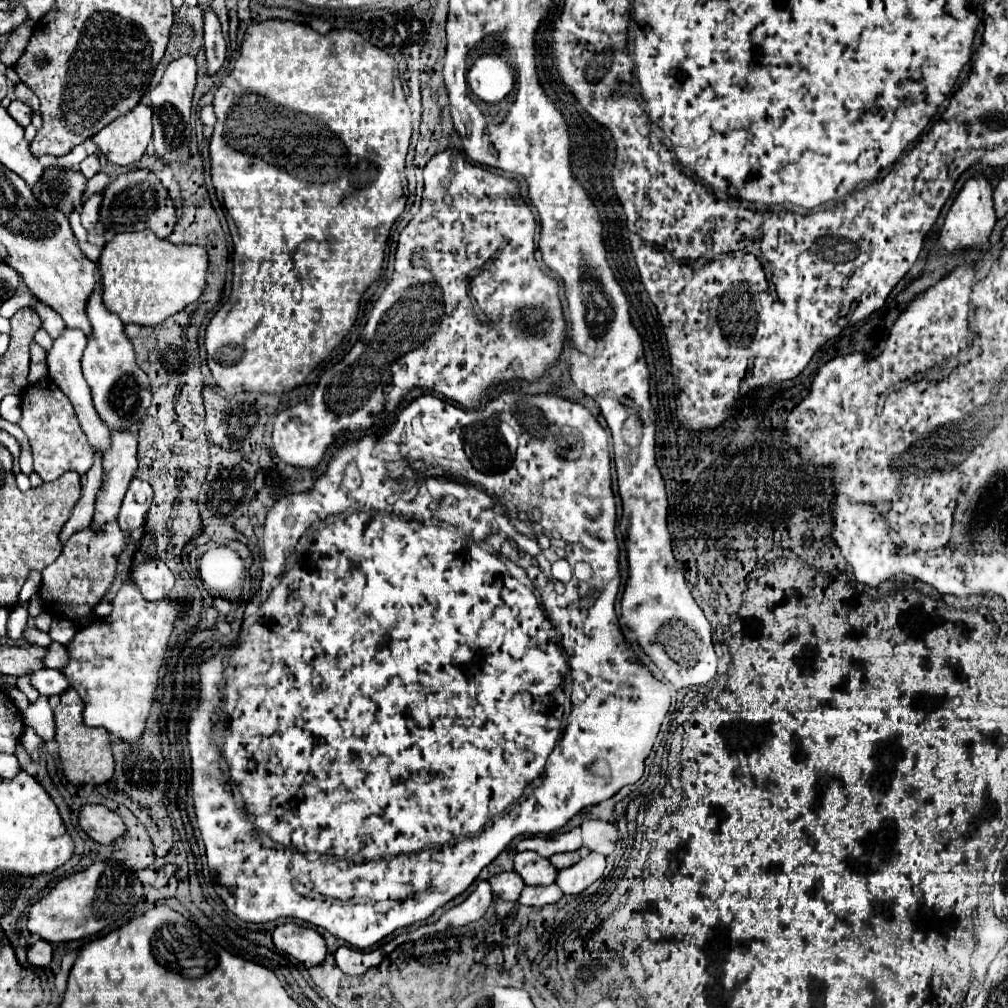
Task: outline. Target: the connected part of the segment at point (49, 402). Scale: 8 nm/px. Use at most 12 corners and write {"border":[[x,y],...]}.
{"border":[[43,379],[21,393],[35,473],[85,475],[93,449],[73,405]]}

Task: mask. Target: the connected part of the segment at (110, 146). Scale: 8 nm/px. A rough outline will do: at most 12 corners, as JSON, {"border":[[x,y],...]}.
{"border":[[151,107],[93,135],[115,165],[133,165],[151,141]]}

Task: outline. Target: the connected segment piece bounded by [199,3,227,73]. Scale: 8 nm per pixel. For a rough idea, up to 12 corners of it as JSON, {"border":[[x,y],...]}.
{"border":[[199,3],[205,17],[207,73],[223,67],[227,45],[217,13]]}

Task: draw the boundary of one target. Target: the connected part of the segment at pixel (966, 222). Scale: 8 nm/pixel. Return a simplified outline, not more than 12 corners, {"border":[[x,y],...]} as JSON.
{"border":[[975,173],[941,229],[947,251],[987,241],[997,221],[993,187]]}

